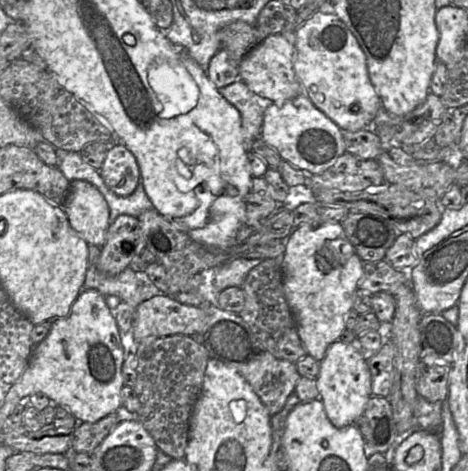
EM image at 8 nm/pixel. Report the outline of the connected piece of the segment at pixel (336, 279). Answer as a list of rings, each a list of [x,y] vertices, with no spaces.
[[[321,222],[318,225],[302,225],[292,231],[285,240],[282,272],[283,292],[295,319],[300,340],[307,354],[320,362],[329,345],[338,341],[346,329],[345,319],[353,309],[354,294],[364,275],[364,262],[346,237],[341,223]]]

